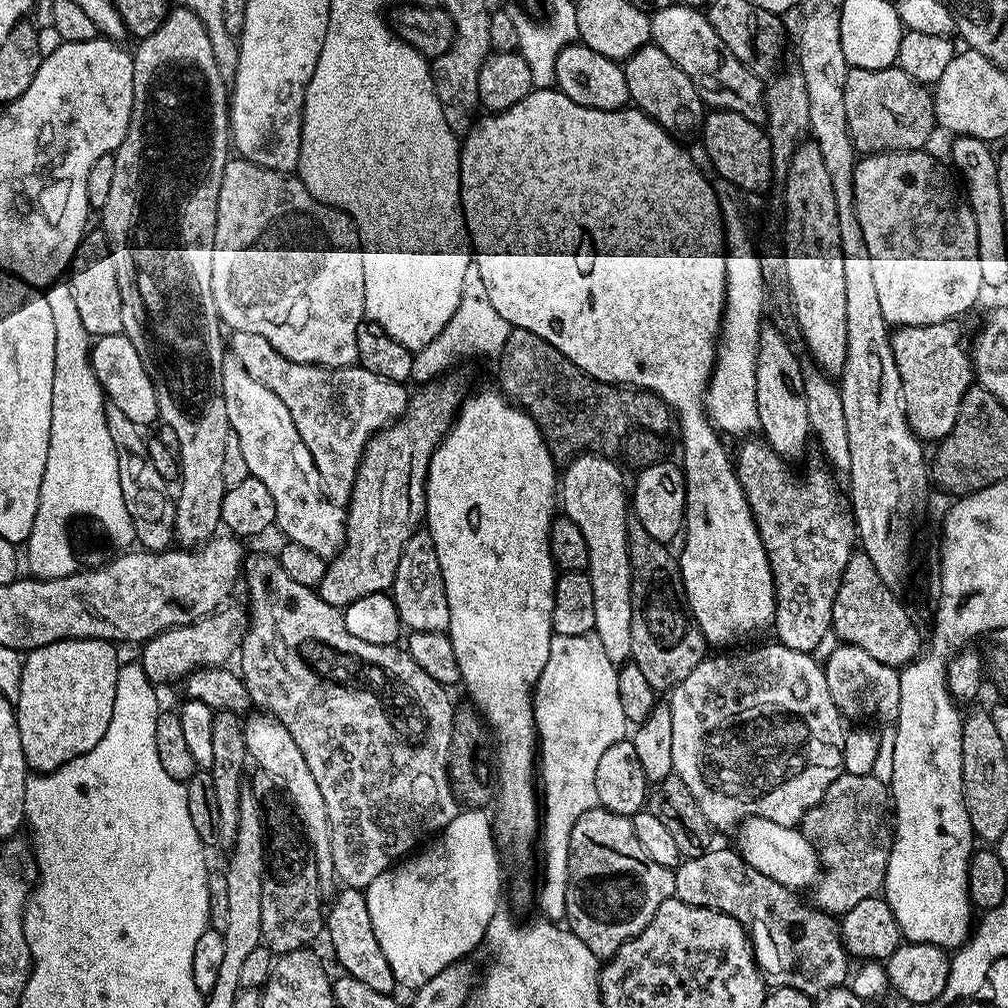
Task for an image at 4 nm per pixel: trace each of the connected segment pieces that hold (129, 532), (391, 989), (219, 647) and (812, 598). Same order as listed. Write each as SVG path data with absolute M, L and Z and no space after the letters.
M56 282L47 289L50 311L54 318L54 398L50 422L50 454L46 458L46 474L42 478L42 490L38 502L38 514L34 518L34 530L26 541L28 568L38 580L66 578L78 570L77 549L68 537L68 523L75 516L93 516L104 527L104 532L116 544L128 546L136 539L130 514L126 514L126 502L122 502L122 486L118 486L118 462L110 430L106 430L104 406L106 397L91 366L93 337L82 326L74 294L66 282Z
M341 887L336 896L336 905L326 912L326 936L332 939L332 952L338 963L344 967L347 975L378 990L381 994L393 995L398 985L394 978L394 970L390 970L390 962L386 962L386 954L382 954L382 946L378 946L378 938L374 938L374 926L370 926L370 910L366 906L364 892L359 888Z
M221 607L210 616L204 616L193 624L184 624L181 628L168 628L153 640L143 645L144 653L138 656L138 662L144 668L153 685L161 686L167 680L183 681L188 673L196 668L215 668L227 665L228 659L235 657L248 632L249 613L243 607Z
M748 438L734 452L736 477L748 499L748 505L762 538L762 546L768 555L772 581L776 587L775 639L790 650L815 653L818 642L830 635L834 598L854 549L858 544L856 523L851 511L846 510L846 496L836 489L836 484L824 472L812 472L808 480L800 480L791 472L789 461L774 451L763 439Z

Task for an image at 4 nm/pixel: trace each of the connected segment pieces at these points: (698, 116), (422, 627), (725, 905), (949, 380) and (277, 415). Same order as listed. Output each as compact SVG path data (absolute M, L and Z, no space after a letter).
M647 43L622 64L629 101L646 113L664 132L677 138L692 136L704 126L706 105L698 94L694 82L685 74L657 44Z
M427 530L414 533L398 558L398 570L390 589L392 601L400 615L400 623L413 632L447 632L450 626L450 606L446 602L446 586L438 554Z
M713 846L702 854L681 859L680 865L674 869L675 899L686 902L690 906L702 906L710 910L718 910L722 914L730 914L730 918L737 920L747 930L748 939L752 941L752 953L756 955L756 965L775 987L802 990L813 998L823 996L831 988L841 987L850 976L850 968L848 972L850 957L840 936L837 917L831 912L823 912L807 899L799 900L796 897L799 895L793 889L760 874L743 860L739 851L732 848L731 850Z
M959 323L927 324L914 328L897 327L891 333L892 353L902 378L902 394L908 425L921 441L939 442L954 430L966 390L973 387L973 361L960 341Z
M225 355L222 366L222 394L226 398L226 418L231 435L238 438L238 446L242 446L242 454L246 458L248 475L258 478L266 490L270 490L270 498L274 498L276 511L275 527L284 531L285 541L306 546L306 550L314 550L326 562L340 553L344 546L344 526L346 512L341 505L329 500L324 488L320 485L320 475L314 466L314 458L310 450L306 450L306 442L302 442L302 434L298 434L298 426L294 426L294 418L290 418L290 410L286 410L282 398L274 394L274 390L266 390L258 378L250 378L235 356Z

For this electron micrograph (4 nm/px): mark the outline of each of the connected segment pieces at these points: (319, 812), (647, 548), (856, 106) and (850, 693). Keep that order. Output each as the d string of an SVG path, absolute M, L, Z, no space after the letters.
M249 715L243 721L248 755L253 761L256 759L257 766L266 775L273 776L277 780L275 783L279 785L283 795L296 809L296 817L300 819L300 826L304 830L304 836L308 839L308 845L312 848L312 856L316 860L321 885L335 885L337 879L334 870L330 818L326 814L326 801L322 798L322 790L318 790L318 781L315 780L314 774L310 774L310 766L306 766L306 758L302 758L302 750L298 750L298 742L290 738L290 730L286 730L282 722L278 722L270 715L256 715L260 716Z
M629 519L628 553L632 571L630 660L660 694L676 688L678 682L694 670L694 666L706 659L710 648L700 629L690 619L684 583L680 580L680 565L674 552L668 548L671 547L665 541L650 538L650 534L642 530L642 522Z
M898 66L878 70L849 67L846 78L846 126L850 130L856 151L860 154L914 152L923 149L924 143L931 138L932 131L937 131L938 128L933 93Z
M843 642L835 645L830 655L825 657L823 669L831 698L845 719L854 718L856 722L866 722L870 718L881 724L892 724L901 717L904 708L904 681L900 678L899 669L886 666L861 647Z

